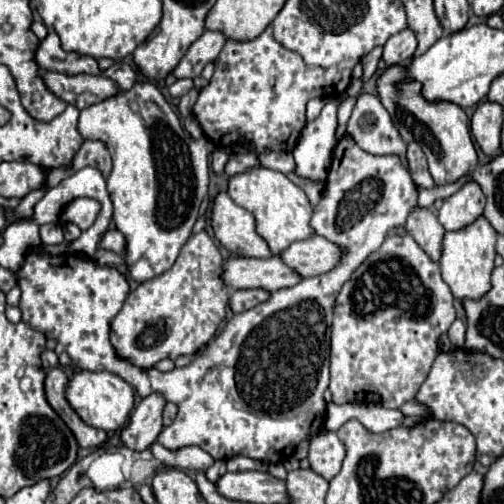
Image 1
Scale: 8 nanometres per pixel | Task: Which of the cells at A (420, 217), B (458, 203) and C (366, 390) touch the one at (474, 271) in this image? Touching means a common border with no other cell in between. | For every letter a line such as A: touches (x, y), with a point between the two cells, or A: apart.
A: touches (441, 246)
B: touches (466, 224)
C: touches (446, 282)

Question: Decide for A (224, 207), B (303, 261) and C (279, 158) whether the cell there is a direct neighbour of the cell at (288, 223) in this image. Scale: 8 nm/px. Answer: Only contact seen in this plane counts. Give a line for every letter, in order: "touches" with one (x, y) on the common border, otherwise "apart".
A: touches (254, 219)
B: touches (296, 241)
C: touches (274, 169)

